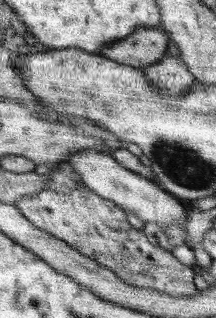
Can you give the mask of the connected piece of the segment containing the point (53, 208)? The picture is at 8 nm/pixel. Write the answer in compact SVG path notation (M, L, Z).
M68 162L59 163L59 168L44 175L49 177L47 186L43 192L35 196L23 197L16 203L17 209L27 218L31 224L39 229L45 230L53 237L67 243L79 253L94 259L99 265L110 269L121 281L134 285L135 287L146 287L159 293L166 293L173 297L195 297L199 290L195 286L192 277L195 277L193 269L177 260L171 251L153 246L146 239L141 229L135 229L128 223L126 213L115 203L103 199L89 190L80 175L70 166Z

